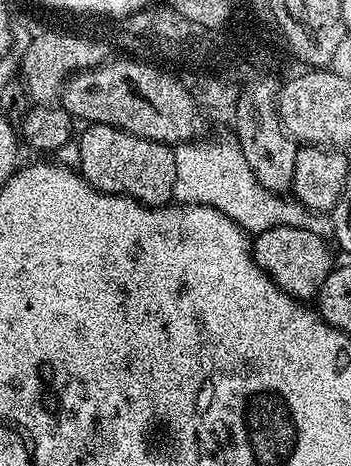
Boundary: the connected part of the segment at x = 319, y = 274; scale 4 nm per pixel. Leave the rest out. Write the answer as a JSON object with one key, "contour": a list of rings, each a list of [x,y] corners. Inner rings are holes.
{"contour":[[[273,227],[254,236],[251,243],[253,261],[285,293],[300,301],[316,298],[319,287],[333,268],[330,245],[326,238],[312,235],[311,231],[297,227]]]}

